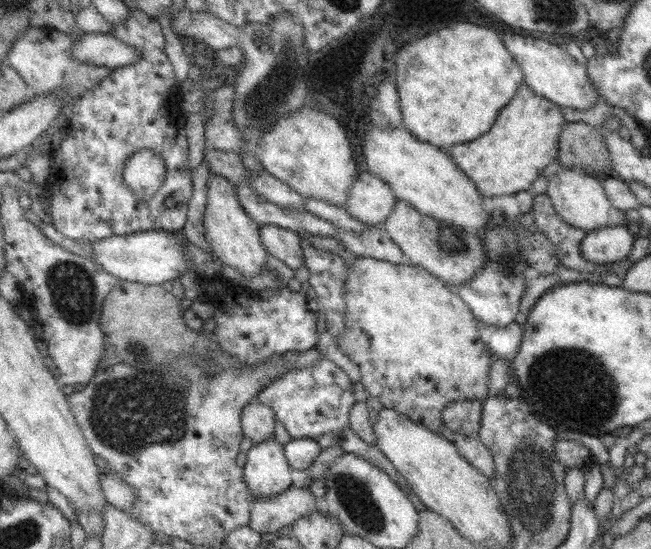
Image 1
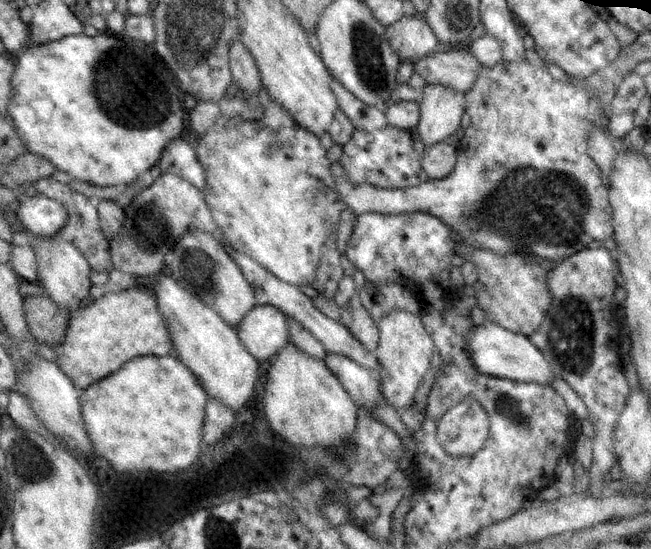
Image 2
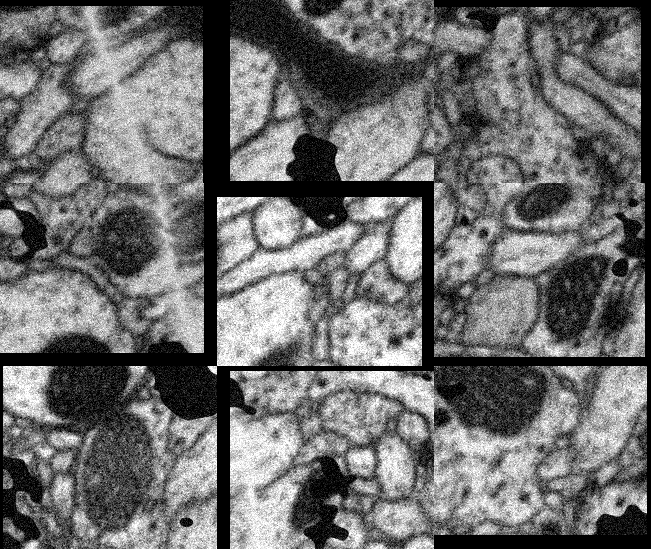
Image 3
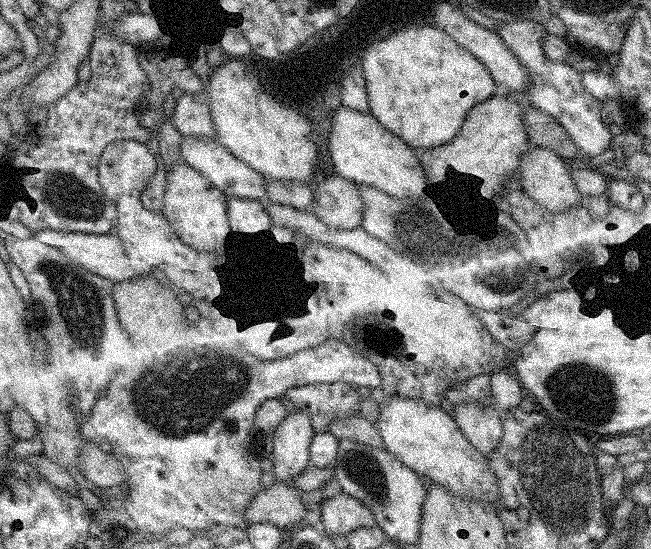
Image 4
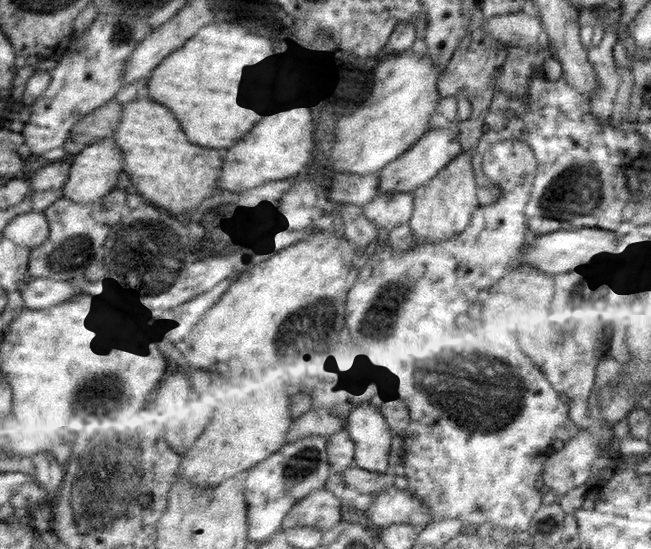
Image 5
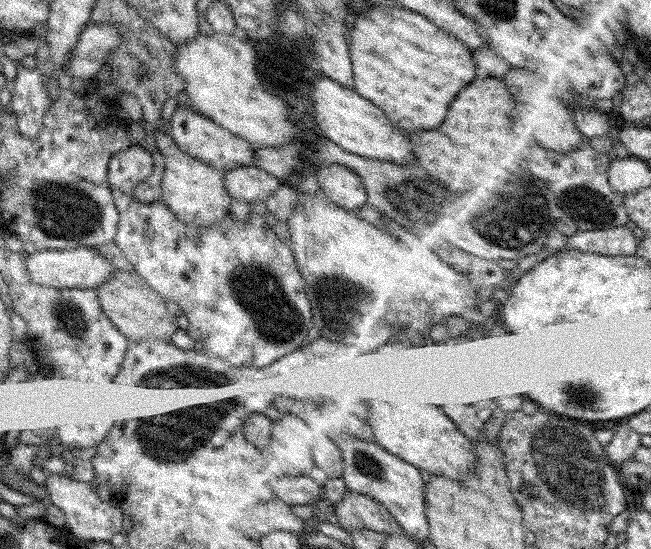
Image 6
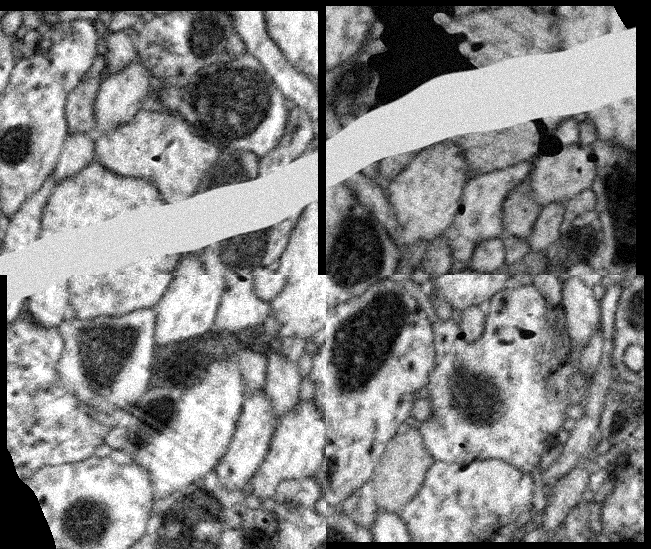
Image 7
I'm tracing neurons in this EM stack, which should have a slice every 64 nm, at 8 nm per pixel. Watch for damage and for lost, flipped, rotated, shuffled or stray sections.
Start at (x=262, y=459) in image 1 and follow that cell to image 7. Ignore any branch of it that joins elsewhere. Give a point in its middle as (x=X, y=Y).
(x=469, y=281)

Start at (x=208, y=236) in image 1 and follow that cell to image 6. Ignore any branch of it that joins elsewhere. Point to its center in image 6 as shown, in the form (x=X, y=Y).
(x=198, y=193)

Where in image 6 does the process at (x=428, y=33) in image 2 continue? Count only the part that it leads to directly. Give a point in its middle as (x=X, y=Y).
(x=356, y=512)

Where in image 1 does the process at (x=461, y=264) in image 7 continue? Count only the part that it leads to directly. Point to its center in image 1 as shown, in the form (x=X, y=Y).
(x=370, y=505)

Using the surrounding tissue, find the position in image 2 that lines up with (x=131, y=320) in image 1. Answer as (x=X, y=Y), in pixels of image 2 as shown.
(x=524, y=293)

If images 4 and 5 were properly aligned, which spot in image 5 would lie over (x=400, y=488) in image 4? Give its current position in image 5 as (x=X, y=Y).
(x=263, y=488)

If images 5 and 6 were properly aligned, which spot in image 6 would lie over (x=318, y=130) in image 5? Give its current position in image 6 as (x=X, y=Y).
(x=315, y=110)

